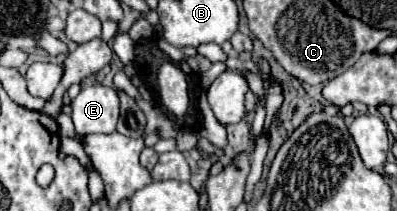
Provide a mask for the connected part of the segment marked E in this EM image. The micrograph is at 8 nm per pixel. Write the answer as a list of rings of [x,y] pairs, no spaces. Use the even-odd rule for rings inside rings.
[[[89,85],[71,103],[73,123],[79,135],[113,133],[119,117],[119,95],[113,87]]]

